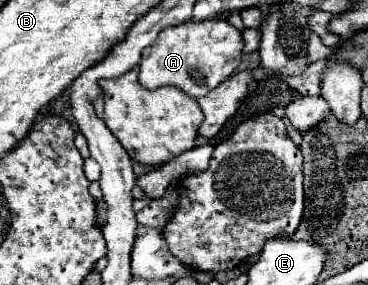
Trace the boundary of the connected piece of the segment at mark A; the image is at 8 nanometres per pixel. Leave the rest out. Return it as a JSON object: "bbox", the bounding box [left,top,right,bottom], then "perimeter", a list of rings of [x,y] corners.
{"bbox":[139,19,241,99],"perimeter":[[[207,19],[199,23],[187,21],[181,25],[173,25],[163,29],[157,41],[143,51],[139,65],[139,83],[143,83],[143,87],[149,91],[173,85],[187,97],[199,99],[235,73],[241,61],[241,53],[241,33],[227,21]]]}

